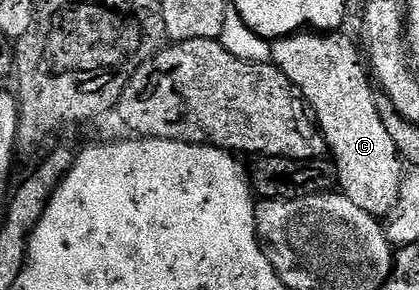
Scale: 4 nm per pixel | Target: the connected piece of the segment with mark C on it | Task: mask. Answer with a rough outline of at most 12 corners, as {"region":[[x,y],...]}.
{"region":[[341,31],[272,42],[329,142],[340,192],[384,219],[403,158]]}

